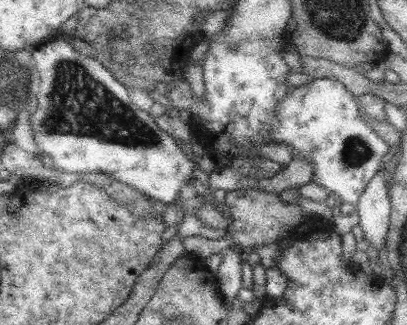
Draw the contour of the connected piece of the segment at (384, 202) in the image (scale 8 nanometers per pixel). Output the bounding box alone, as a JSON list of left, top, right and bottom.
[356,172,391,249]

